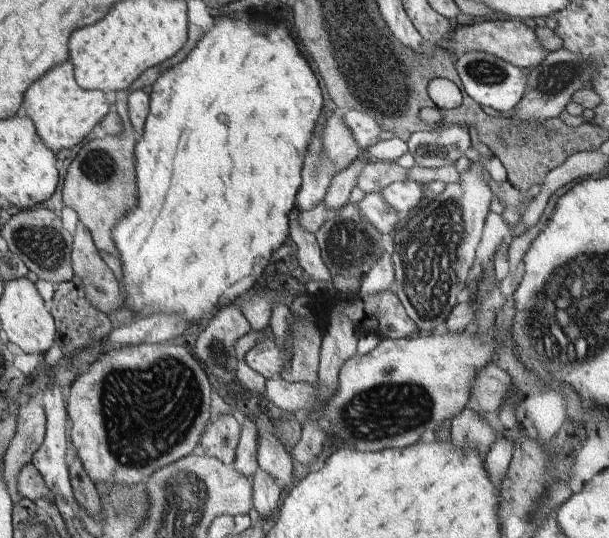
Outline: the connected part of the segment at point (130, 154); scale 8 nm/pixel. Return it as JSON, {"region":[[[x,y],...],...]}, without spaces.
{"region":[[[162,64],[150,67],[136,79],[126,91],[116,92],[116,105],[114,109],[121,115],[125,129],[119,136],[106,136],[88,141],[76,153],[73,161],[67,168],[64,185],[62,187],[63,203],[72,207],[91,233],[93,242],[99,250],[107,251],[116,257],[117,249],[111,236],[111,227],[124,215],[124,212],[135,206],[136,199],[136,172],[133,162],[135,145],[138,137],[133,131],[128,115],[127,99],[134,90],[140,90],[153,83],[166,71]]]}

